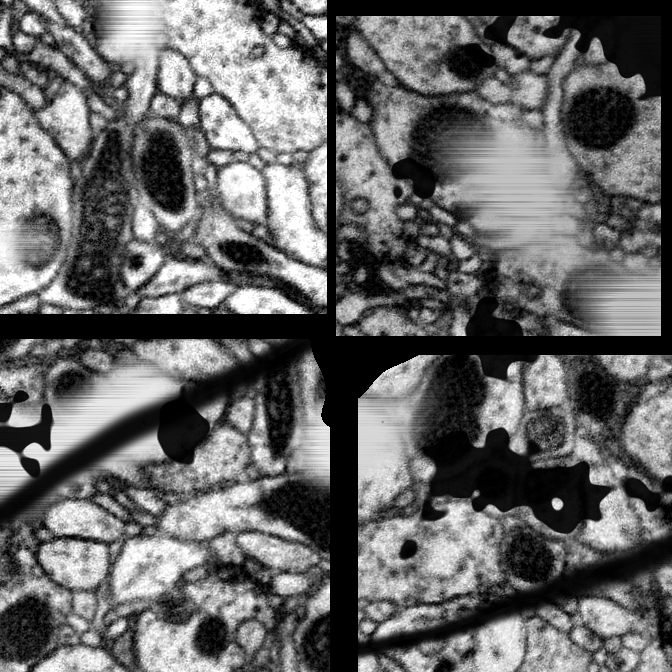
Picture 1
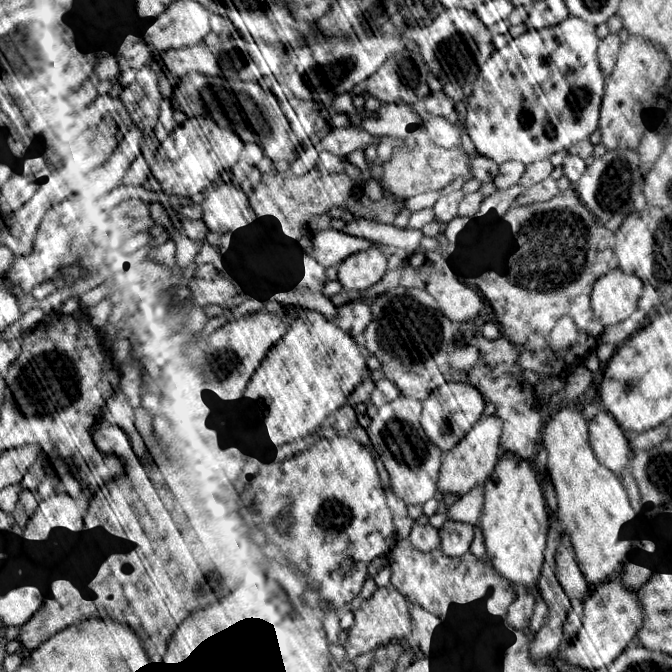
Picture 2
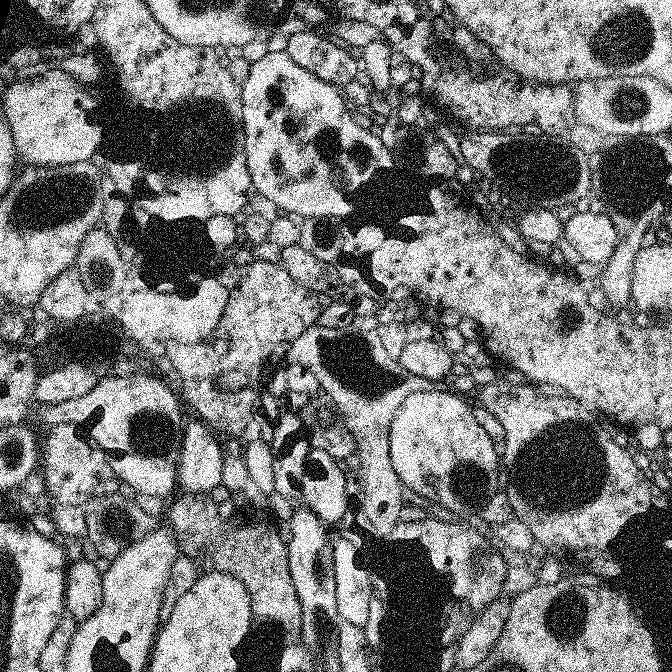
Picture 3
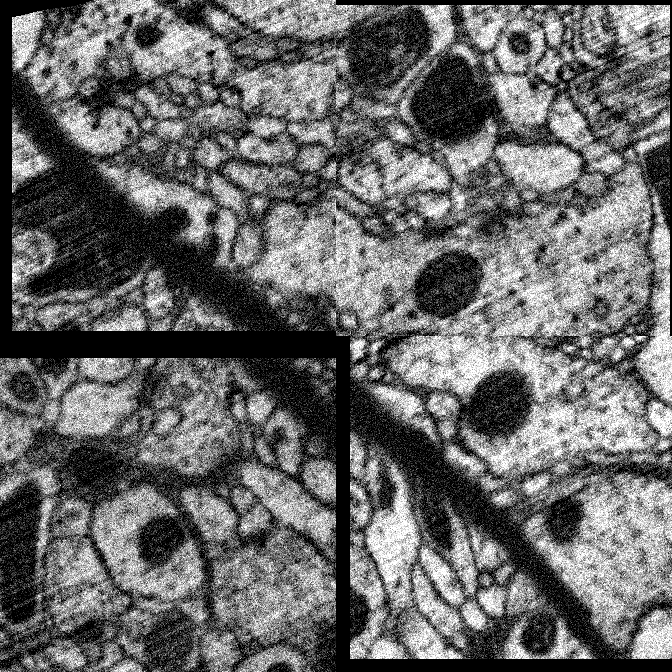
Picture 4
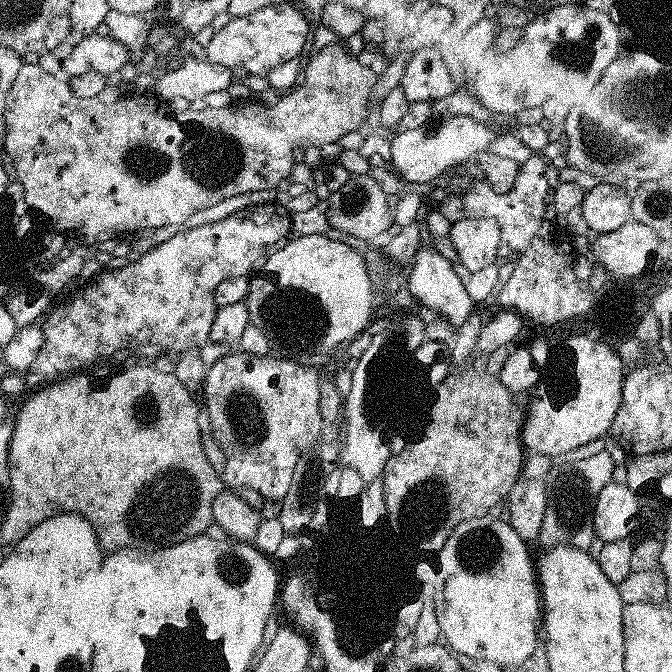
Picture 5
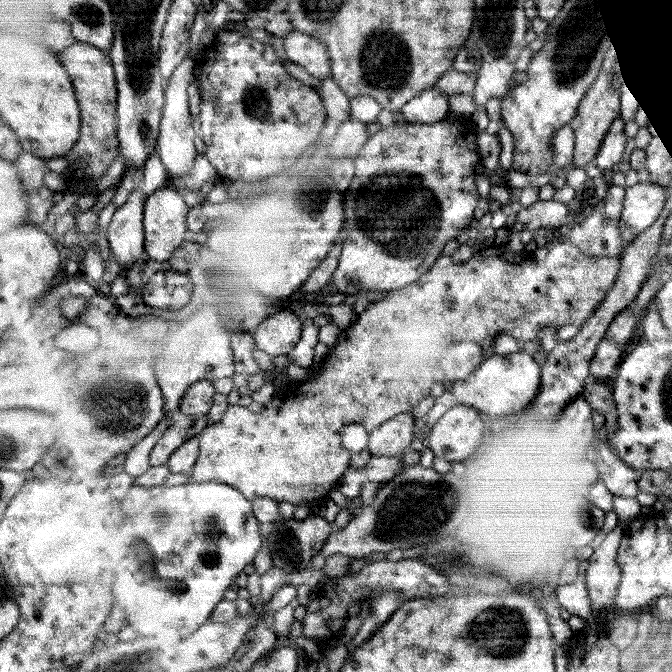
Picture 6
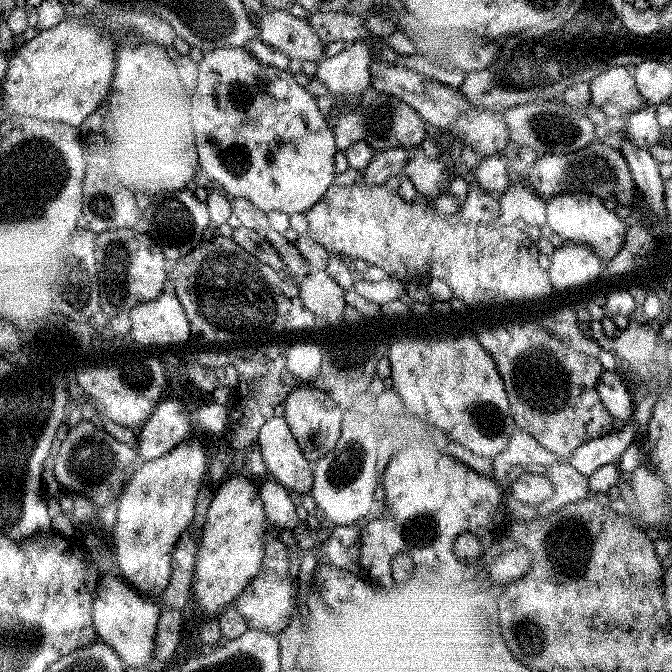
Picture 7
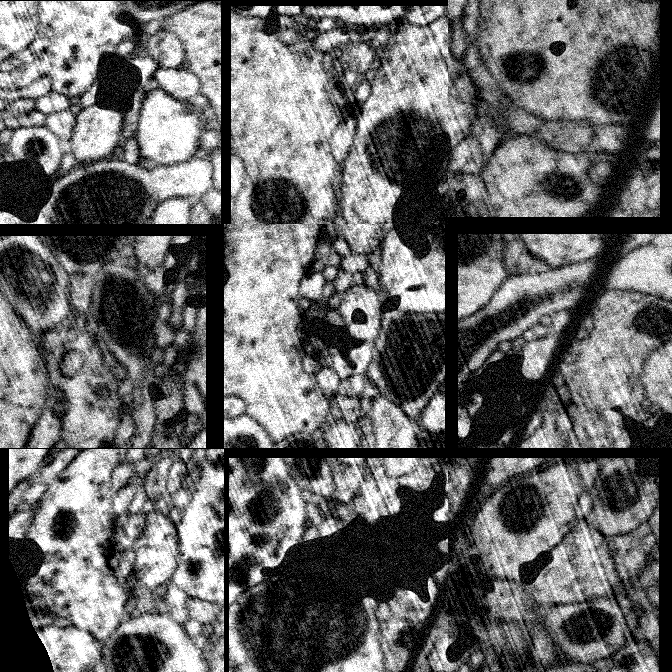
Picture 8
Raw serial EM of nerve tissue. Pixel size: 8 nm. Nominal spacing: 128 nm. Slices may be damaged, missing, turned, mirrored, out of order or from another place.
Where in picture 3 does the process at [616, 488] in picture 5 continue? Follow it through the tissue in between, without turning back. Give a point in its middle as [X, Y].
[84, 594]

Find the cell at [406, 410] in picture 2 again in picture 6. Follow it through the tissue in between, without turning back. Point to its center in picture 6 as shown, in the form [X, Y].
[175, 145]

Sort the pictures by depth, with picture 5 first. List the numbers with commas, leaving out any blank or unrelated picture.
5, 4, 8, 3, 6, 1, 7, 2

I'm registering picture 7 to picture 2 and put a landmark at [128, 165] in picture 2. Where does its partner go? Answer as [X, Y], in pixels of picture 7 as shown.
[662, 251]

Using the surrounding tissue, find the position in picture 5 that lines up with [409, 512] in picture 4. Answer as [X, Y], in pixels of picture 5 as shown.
[351, 438]

